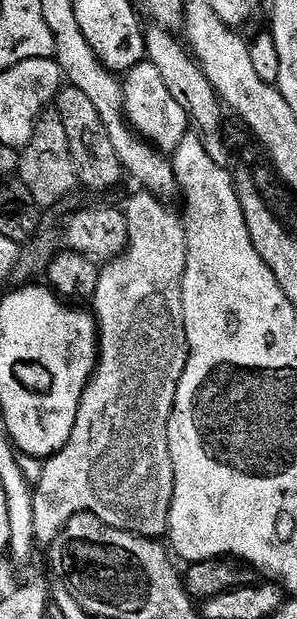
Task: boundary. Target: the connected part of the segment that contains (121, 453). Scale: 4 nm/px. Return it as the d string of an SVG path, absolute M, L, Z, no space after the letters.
M145 191L138 194L124 205L126 222L128 223L128 243L126 249L113 261L103 264L98 274L98 286L92 298L92 312L95 321L98 322L98 366L94 369L94 375L86 384L84 395L80 399L80 407L76 411L76 421L72 427L72 433L68 435L68 443L59 453L53 453L45 458L42 474L33 486L34 502L32 503L32 515L35 518L32 523L34 528L34 540L48 547L57 539L59 531L75 517L77 513L91 513L96 515L104 523L116 527L120 531L135 533L137 537L153 537L162 539L167 536L170 528L170 503L174 494L174 468L172 467L172 455L168 447L168 423L174 410L174 400L178 384L182 378L182 372L186 366L186 328L182 318L182 280L184 279L184 267L186 266L186 231L183 222L170 210L171 206L159 197Z

